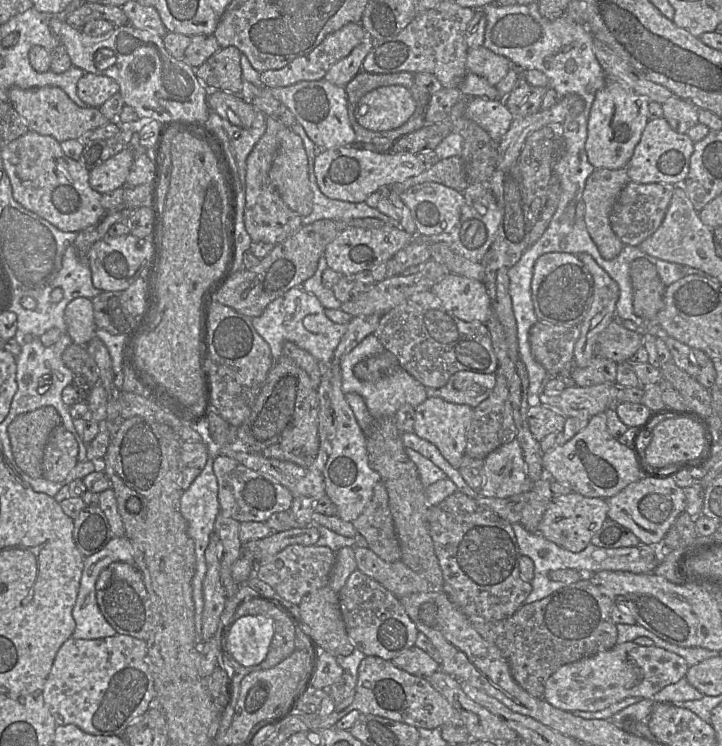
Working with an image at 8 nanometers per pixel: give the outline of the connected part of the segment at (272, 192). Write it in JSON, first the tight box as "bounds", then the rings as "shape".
{"bounds":[245,117,302,245],"shape":[[[272,117],[265,118],[266,132],[254,146],[246,165],[245,228],[252,242],[277,245],[302,227],[302,216],[291,210],[272,184],[269,172],[280,144],[280,131],[286,126]]]}

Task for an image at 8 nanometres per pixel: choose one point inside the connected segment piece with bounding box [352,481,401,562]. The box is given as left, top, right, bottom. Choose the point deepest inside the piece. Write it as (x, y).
(375, 523)

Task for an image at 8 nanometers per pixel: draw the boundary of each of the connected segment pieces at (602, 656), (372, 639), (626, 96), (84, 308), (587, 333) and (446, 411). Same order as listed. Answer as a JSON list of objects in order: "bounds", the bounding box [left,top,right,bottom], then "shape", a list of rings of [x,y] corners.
[{"bounds":[543,643,688,712],"shape":[[[617,643],[612,649],[561,666],[546,681],[543,699],[566,712],[596,712],[628,697],[652,699],[665,686],[685,677],[688,668],[685,659],[655,645]]]},{"bounds":[338,569,419,661],"shape":[[[356,569],[351,573],[344,586],[338,592],[338,596],[342,617],[348,636],[354,644],[354,649],[359,649],[366,656],[377,656],[391,661],[406,649],[415,645],[419,631],[405,611],[400,599],[360,570]]]},{"bounds":[585,78,650,170],"shape":[[[607,78],[605,85],[597,91],[592,103],[585,149],[589,162],[595,168],[616,170],[627,168],[643,130],[649,121],[650,100],[629,89],[616,80]]]},{"bounds":[64,297,97,346],"shape":[[[79,297],[72,300],[65,308],[64,319],[73,343],[86,346],[96,337],[97,327],[91,299]]]},{"bounds":[574,253,619,367],"shape":[[[580,253],[577,256],[591,273],[594,282],[593,301],[580,324],[580,336],[574,347],[574,365],[586,367],[594,357],[598,336],[615,318],[619,286],[591,255]]]},{"bounds":[414,397,474,469],"shape":[[[428,397],[414,409],[414,433],[434,444],[451,466],[458,469],[465,455],[467,433],[474,408],[466,404],[449,403],[440,397]]]}]

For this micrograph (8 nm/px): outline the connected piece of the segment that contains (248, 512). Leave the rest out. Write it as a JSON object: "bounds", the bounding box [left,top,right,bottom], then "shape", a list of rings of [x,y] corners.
{"bounds":[213,454,293,523],"shape":[[[218,454],[214,458],[213,471],[218,483],[220,513],[239,522],[259,521],[265,523],[272,514],[289,511],[293,495],[268,474],[249,469],[235,459]]]}

